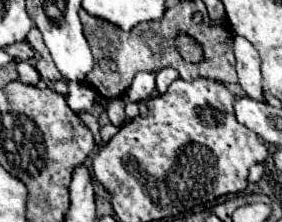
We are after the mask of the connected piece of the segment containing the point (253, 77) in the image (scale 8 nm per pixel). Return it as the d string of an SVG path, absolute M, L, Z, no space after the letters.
M241 35L233 37L233 51L237 57L239 85L251 99L263 101L263 81L261 81L261 61L255 47Z

